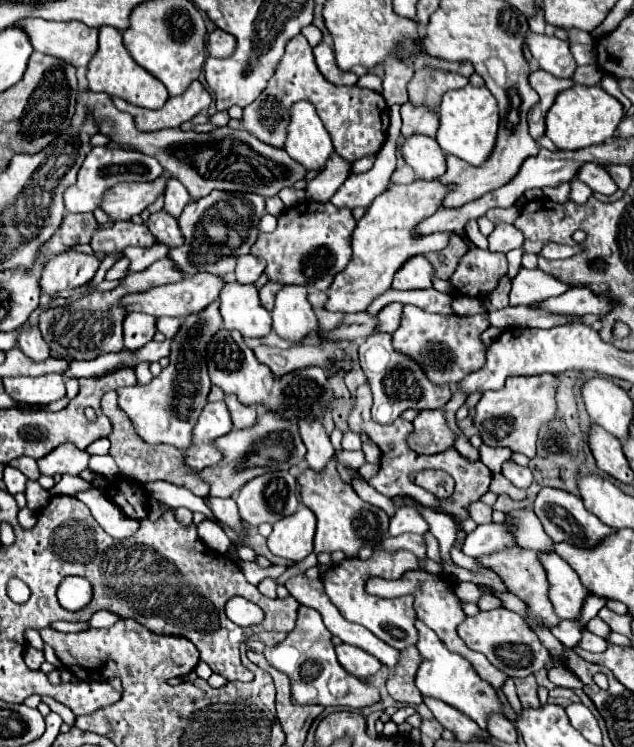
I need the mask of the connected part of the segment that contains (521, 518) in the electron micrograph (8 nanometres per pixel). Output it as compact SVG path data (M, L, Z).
M514 510L512 518L518 522L518 530L514 530L514 540L518 546L536 552L554 552L554 542L544 532L534 510Z

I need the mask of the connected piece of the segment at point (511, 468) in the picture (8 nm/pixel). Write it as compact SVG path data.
M504 462L502 474L516 486L516 488L528 488L532 484L532 472L528 468L516 466L514 462Z

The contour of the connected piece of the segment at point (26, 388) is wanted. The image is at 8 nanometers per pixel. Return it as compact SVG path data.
M44 374L36 378L30 378L30 376L4 378L4 386L6 386L6 392L16 402L30 404L30 406L46 406L66 396L62 374Z

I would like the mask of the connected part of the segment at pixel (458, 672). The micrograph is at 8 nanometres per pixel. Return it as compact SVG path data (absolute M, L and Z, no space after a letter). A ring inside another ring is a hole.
M416 620L416 630L418 630L416 648L420 652L420 666L416 672L416 688L424 696L438 698L438 700L458 708L460 712L470 716L478 726L482 726L482 730L486 730L486 716L490 712L502 712L502 704L500 704L494 688L490 684L486 684L482 678L478 678L476 670L470 666L470 662L466 658L462 658L456 652L450 652L442 644L442 640L436 636L436 632L430 630L424 622Z

